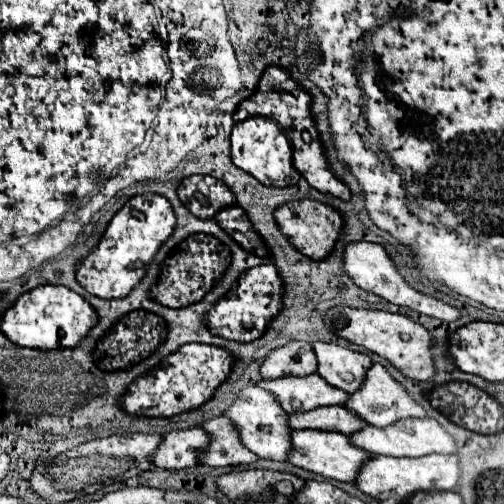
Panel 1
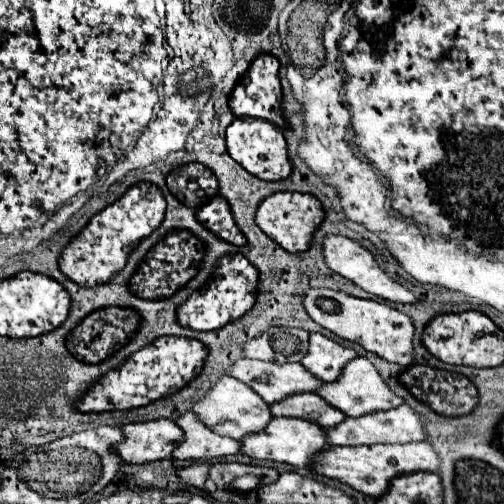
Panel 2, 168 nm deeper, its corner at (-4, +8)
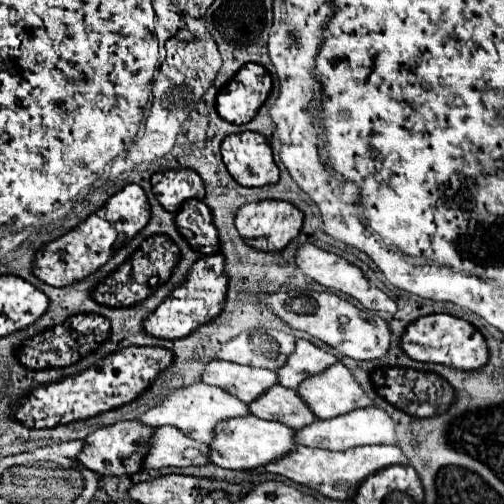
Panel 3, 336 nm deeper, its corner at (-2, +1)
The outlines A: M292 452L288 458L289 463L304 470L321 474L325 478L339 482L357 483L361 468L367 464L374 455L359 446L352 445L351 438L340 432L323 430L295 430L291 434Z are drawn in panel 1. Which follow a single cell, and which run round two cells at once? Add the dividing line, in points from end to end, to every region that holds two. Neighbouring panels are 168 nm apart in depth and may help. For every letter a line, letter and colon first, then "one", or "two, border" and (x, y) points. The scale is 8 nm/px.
A: one

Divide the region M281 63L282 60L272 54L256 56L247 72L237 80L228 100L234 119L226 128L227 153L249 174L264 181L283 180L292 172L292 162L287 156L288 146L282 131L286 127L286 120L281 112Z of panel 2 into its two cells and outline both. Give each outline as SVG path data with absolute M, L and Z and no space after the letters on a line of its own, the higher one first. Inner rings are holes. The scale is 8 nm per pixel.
M259 54L247 72L237 80L231 95L229 96L228 106L234 117L237 118L259 118L275 124L279 128L286 127L286 120L283 119L281 112L282 87L280 84L279 67L282 60L272 54Z
M237 118L226 128L226 149L233 161L243 166L249 174L264 181L288 178L292 162L288 158L287 143L283 129L259 118Z

